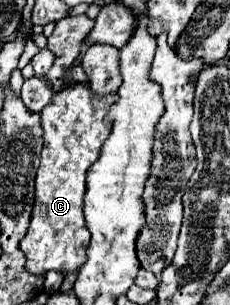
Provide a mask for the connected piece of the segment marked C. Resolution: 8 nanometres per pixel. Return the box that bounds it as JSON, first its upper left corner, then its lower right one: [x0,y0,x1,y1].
[21,83,117,275]

